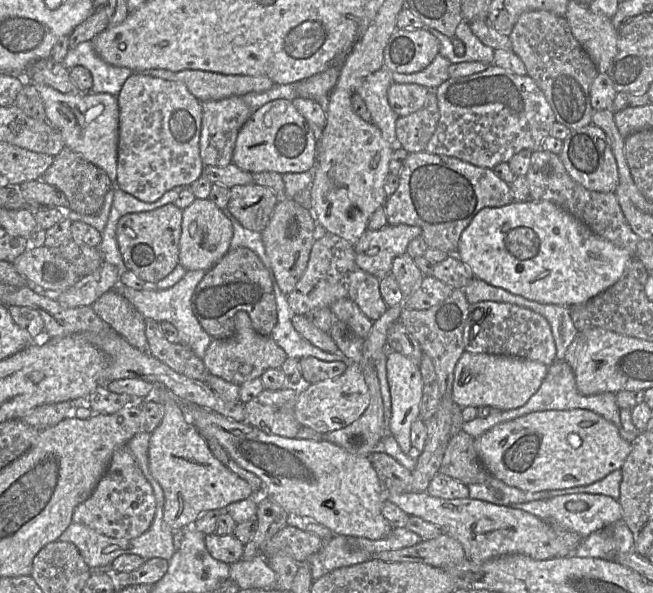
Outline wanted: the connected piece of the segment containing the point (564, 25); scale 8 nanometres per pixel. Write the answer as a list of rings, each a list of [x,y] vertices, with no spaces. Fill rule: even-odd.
[[[544,10],[527,11],[520,15],[509,38],[514,53],[523,61],[529,75],[544,93],[556,121],[571,130],[592,123],[590,86],[598,70],[572,34],[565,17]]]

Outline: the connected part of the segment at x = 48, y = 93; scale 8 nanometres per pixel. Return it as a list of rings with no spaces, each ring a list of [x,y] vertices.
[[[44,84],[34,86],[43,100],[47,120],[61,133],[65,147],[103,169],[115,187],[119,140],[117,97],[108,93],[66,94]]]

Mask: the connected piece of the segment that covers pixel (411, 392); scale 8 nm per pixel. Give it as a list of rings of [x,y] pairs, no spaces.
[[[388,351],[386,367],[391,395],[389,433],[396,439],[401,450],[417,461],[421,453],[412,446],[411,426],[414,421],[419,419],[420,403],[423,396],[423,379],[421,372],[416,363],[397,351]]]

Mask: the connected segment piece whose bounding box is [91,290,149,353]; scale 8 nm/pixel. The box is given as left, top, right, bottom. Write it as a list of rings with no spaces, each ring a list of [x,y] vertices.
[[[116,290],[106,292],[91,307],[97,316],[108,323],[131,346],[148,353],[145,318],[122,294]]]

